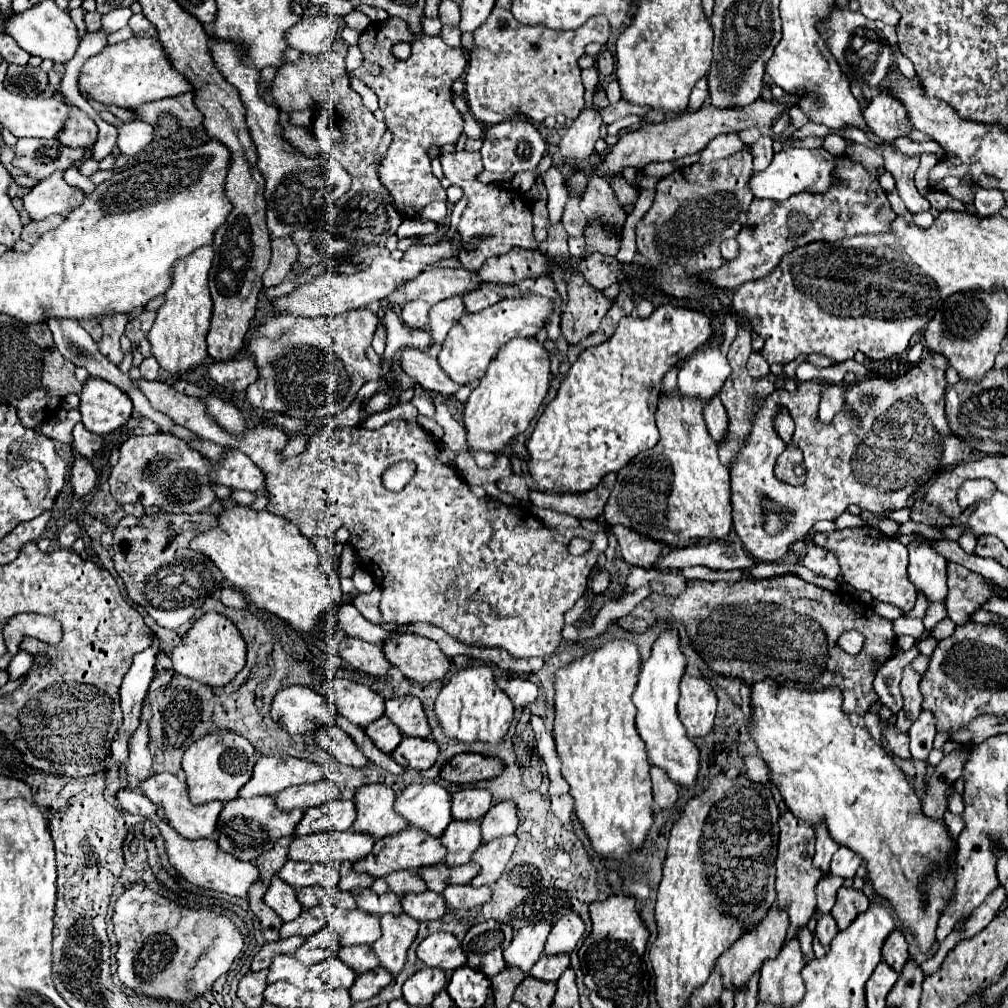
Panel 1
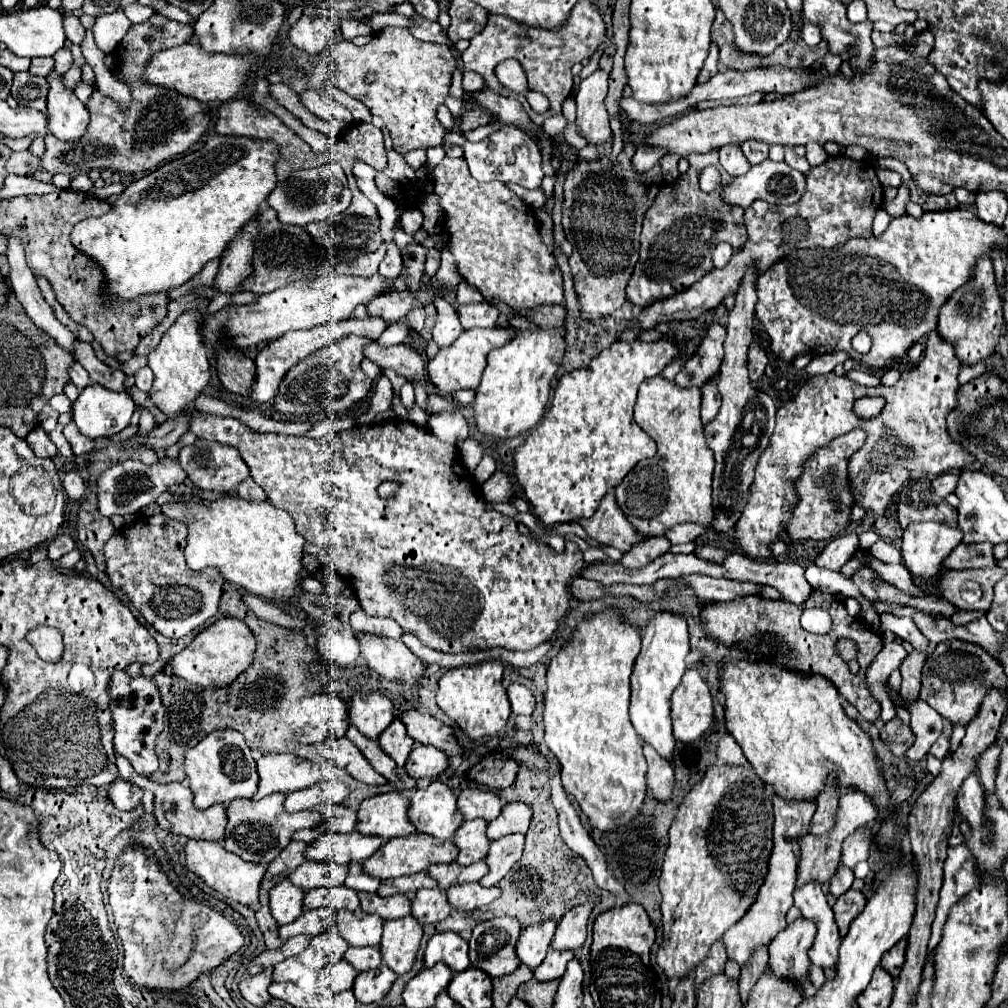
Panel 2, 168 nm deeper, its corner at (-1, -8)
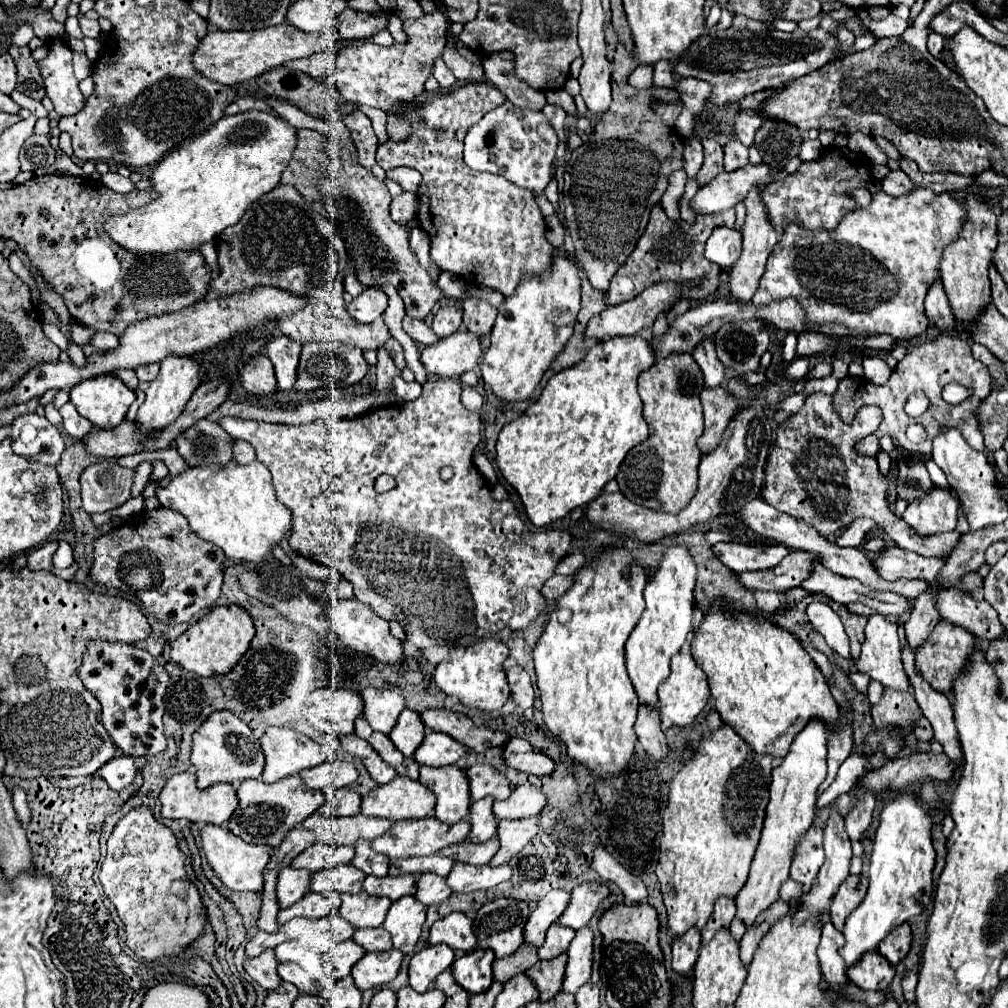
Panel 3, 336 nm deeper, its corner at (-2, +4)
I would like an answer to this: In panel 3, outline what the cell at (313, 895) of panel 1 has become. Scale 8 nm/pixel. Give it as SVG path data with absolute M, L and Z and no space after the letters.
M341 864L335 868L315 872L311 878L311 890L313 892L337 890L337 892L359 894L363 878L365 878L365 874L359 868L355 868L353 864Z

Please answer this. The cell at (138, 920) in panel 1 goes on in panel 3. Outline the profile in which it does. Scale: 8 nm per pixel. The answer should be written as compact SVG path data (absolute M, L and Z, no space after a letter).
M135 808L115 824L111 836L107 838L107 856L101 866L99 880L107 898L117 908L117 914L127 932L127 946L131 946L137 958L155 960L159 956L179 954L203 932L207 914L195 884L187 878L185 854L179 850L179 842L173 830L161 824L149 808Z

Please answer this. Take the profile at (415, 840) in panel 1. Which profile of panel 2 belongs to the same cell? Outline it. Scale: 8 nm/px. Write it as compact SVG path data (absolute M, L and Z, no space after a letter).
M410 834L410 836L402 836L402 838L390 838L362 866L364 866L366 874L386 880L386 878L398 878L398 876L406 876L406 874L424 872L432 864L450 864L456 860L456 854L458 854L458 850L450 840L444 842L444 840L436 840L428 834Z

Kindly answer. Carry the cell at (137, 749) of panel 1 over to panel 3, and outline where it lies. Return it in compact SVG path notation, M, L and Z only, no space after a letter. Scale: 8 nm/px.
M89 640L79 668L79 678L103 706L103 726L123 754L149 756L165 750L163 736L163 694L169 684L165 668L147 652L133 644Z

